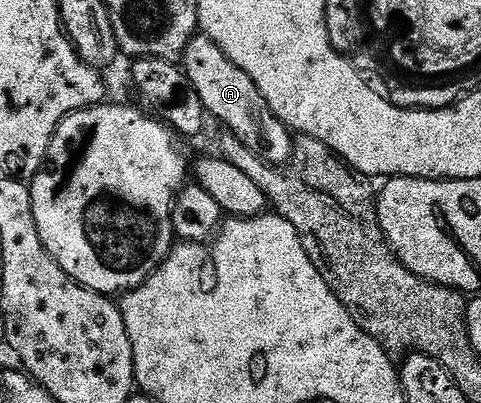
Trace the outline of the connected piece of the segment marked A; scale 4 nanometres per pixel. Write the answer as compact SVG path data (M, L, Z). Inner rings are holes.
M197 34L192 37L186 51L183 53L180 63L186 69L192 86L196 86L196 94L200 94L200 102L204 102L207 113L214 116L226 127L225 131L234 136L252 154L259 156L271 166L286 166L291 163L295 137L284 122L272 114L268 102L264 102L264 94L256 90L256 82L216 46L216 42L207 36Z

